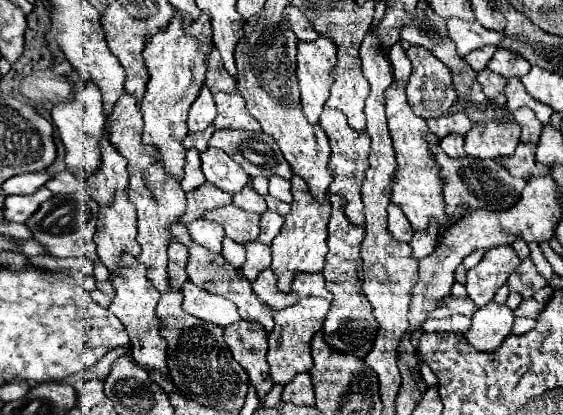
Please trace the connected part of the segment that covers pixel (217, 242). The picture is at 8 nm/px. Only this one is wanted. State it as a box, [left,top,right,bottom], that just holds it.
[188,220,224,252]

